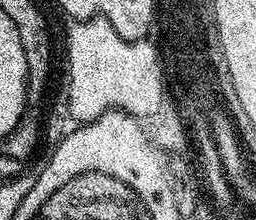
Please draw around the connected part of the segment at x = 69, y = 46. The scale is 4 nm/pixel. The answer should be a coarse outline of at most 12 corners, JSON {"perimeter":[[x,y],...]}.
{"perimeter":[[107,20],[71,23],[70,115],[145,118],[163,107],[149,39]]}

